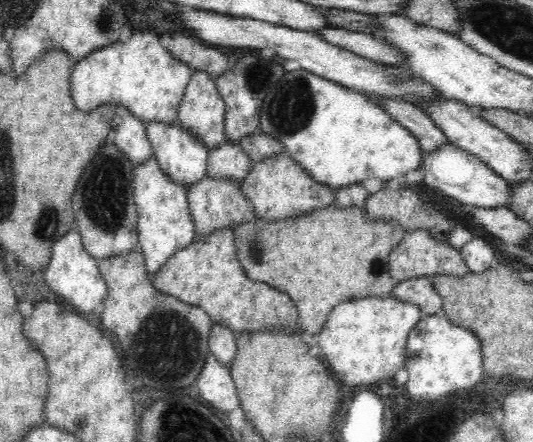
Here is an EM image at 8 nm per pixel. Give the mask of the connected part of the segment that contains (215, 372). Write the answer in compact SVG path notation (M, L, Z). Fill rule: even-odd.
M210 352L207 354L204 370L198 376L198 390L205 404L224 414L224 418L239 407L239 398L230 369L222 365Z

